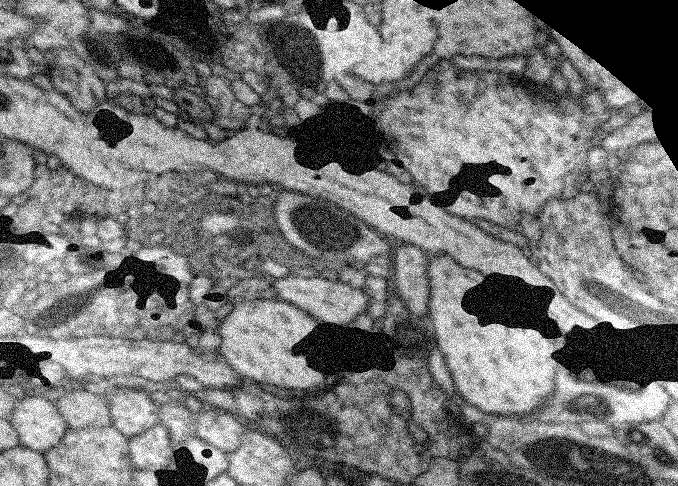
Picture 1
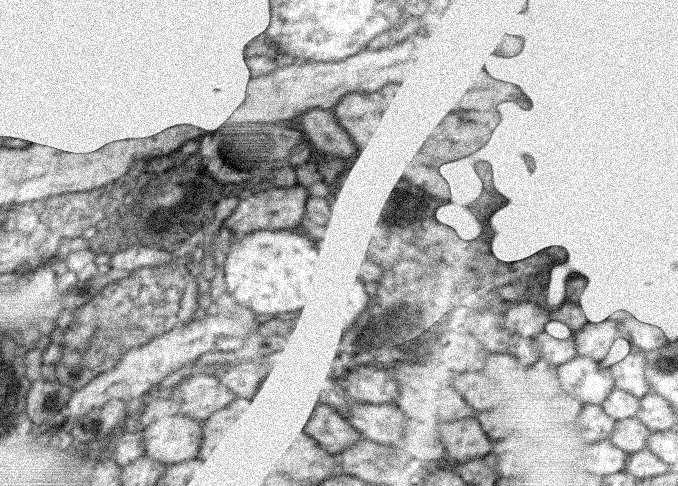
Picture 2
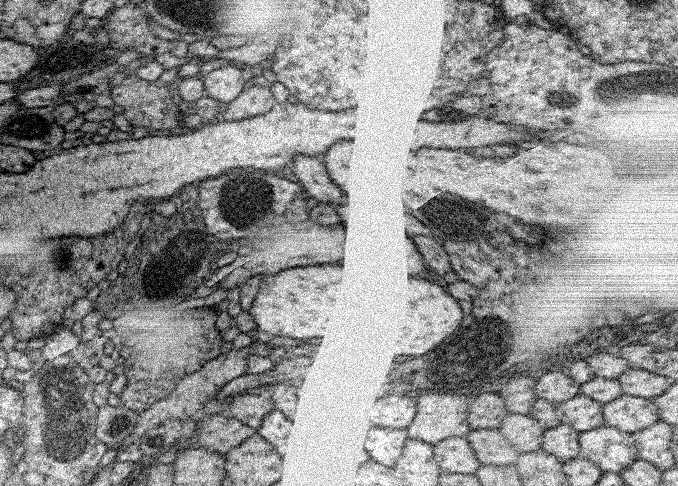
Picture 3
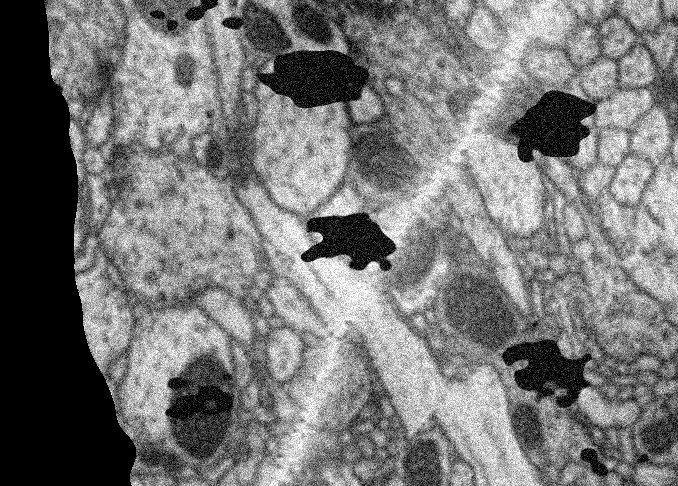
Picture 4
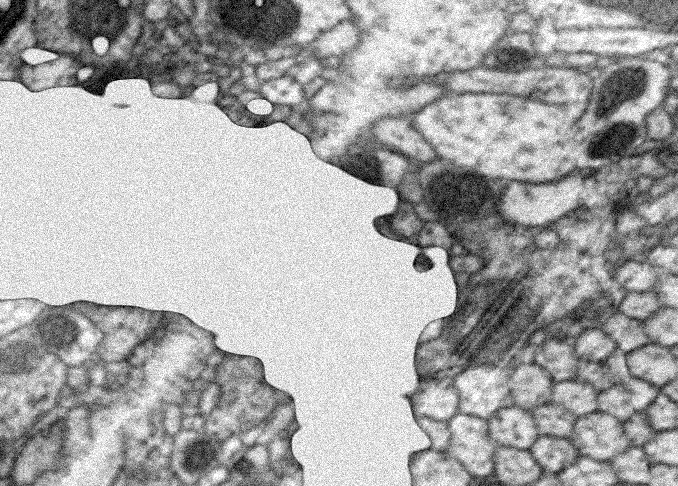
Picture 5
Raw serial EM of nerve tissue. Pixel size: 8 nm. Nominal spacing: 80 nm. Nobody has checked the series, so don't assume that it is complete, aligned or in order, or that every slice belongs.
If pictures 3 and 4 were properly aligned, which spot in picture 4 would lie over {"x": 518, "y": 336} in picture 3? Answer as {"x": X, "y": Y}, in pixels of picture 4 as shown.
{"x": 454, "y": 90}

